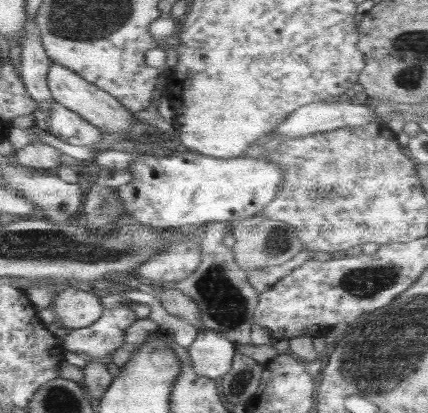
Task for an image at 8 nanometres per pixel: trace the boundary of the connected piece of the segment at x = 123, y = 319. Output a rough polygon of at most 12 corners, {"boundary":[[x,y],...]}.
{"boundary":[[131,307],[105,308],[89,327],[62,340],[66,351],[94,360],[125,343],[137,315]]}

